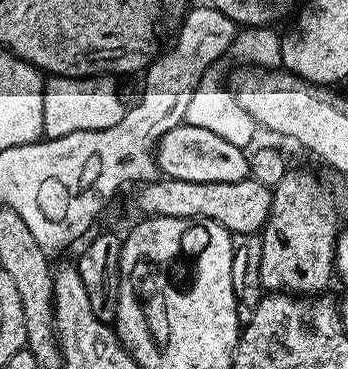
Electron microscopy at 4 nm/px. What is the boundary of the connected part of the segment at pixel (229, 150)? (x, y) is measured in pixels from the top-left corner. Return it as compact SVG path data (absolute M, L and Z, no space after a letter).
M185 122L164 133L156 148L158 170L165 178L176 181L244 181L250 178L250 156L243 148L216 137L212 129L200 129Z

